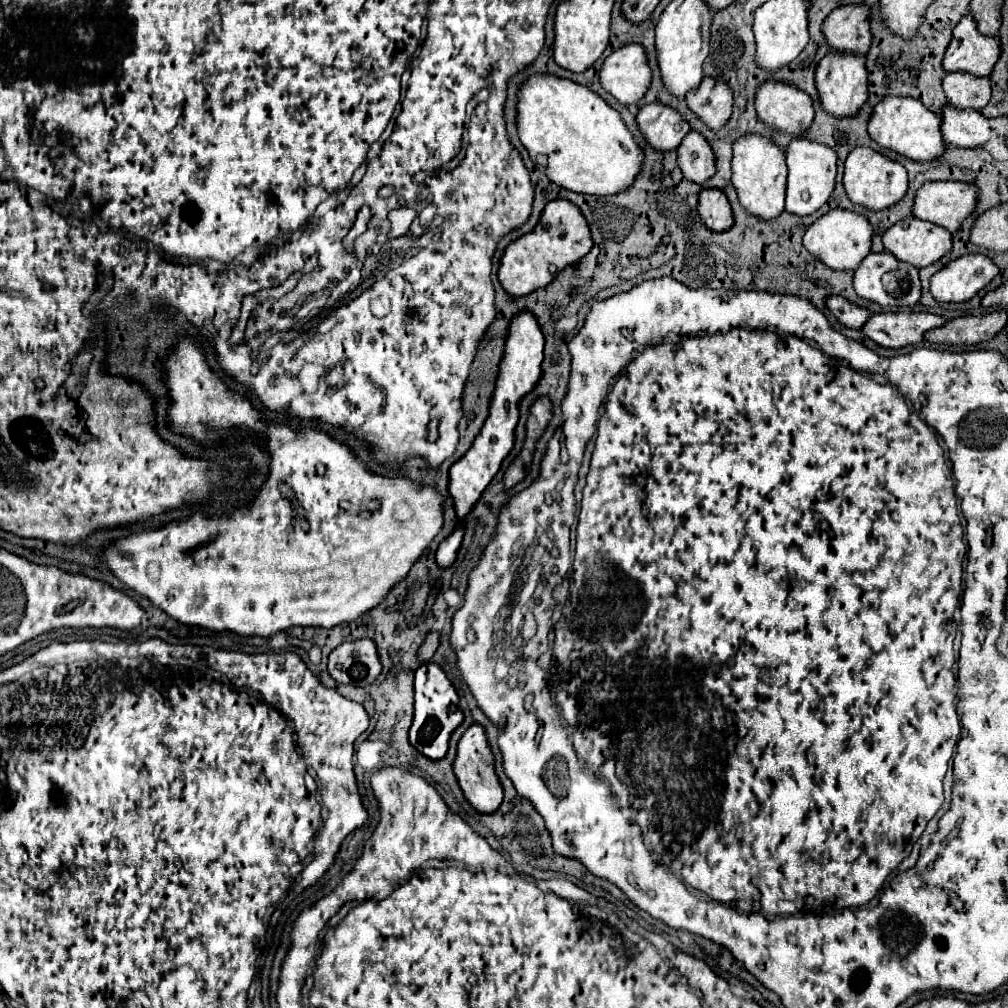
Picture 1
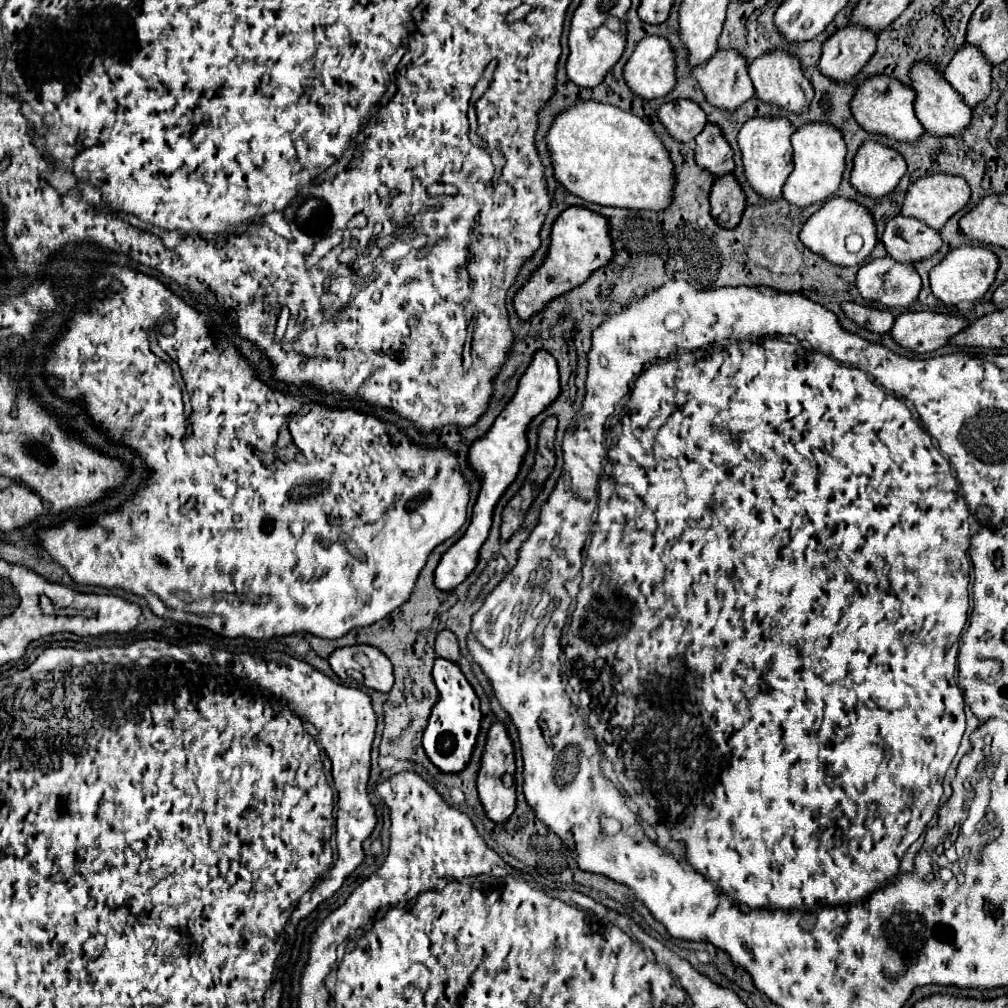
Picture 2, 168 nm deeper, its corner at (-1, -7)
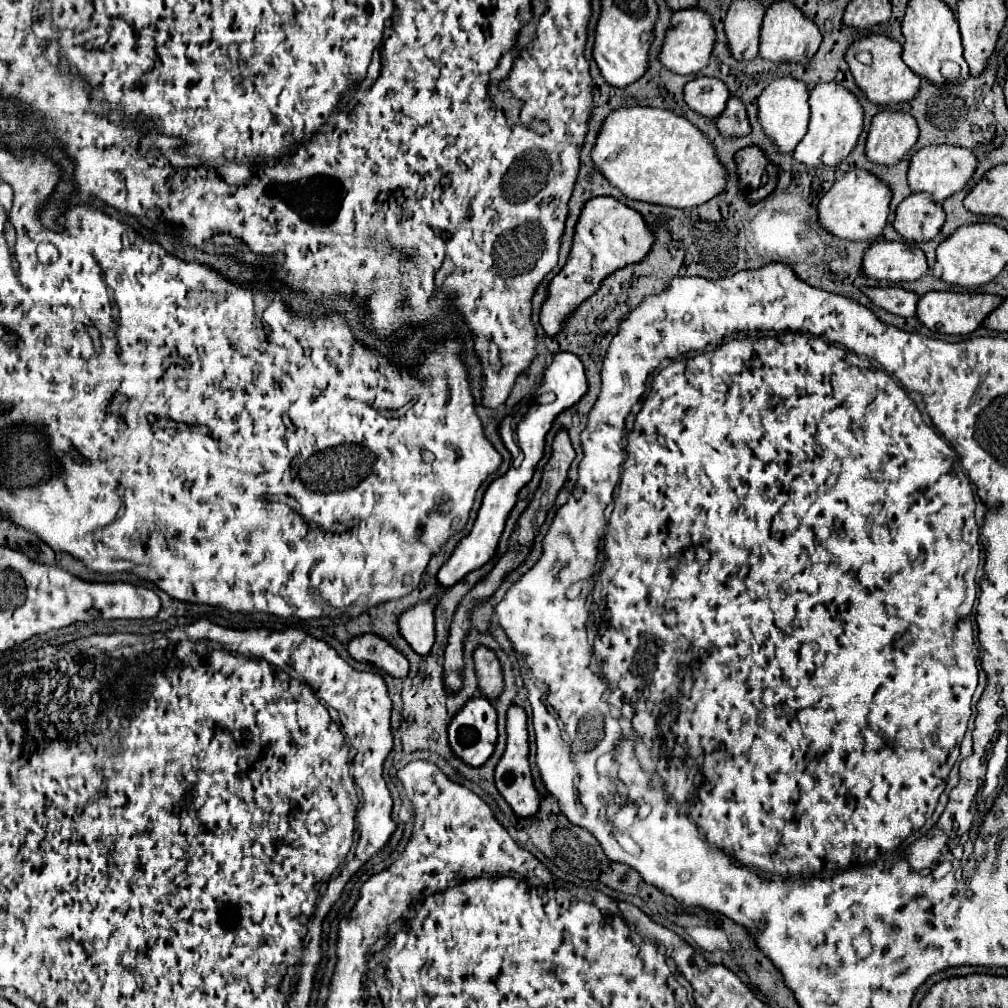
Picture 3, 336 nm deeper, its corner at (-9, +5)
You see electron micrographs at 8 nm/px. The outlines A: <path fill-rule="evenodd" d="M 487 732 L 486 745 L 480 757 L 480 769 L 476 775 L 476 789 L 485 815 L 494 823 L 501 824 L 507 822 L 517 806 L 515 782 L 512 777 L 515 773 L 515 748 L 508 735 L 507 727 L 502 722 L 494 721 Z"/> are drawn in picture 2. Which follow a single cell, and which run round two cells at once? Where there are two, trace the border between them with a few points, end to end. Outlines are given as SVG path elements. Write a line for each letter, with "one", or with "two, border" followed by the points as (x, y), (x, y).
A: one

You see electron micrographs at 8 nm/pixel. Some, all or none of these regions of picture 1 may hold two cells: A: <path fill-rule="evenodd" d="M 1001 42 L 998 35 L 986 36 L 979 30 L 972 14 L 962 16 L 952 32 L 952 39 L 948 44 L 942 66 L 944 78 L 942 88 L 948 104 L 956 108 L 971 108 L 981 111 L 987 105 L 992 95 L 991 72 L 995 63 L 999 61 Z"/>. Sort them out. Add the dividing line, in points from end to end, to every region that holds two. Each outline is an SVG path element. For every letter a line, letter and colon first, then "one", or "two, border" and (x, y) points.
A: two, border (945, 72), (961, 70), (968, 71), (974, 75), (989, 77)

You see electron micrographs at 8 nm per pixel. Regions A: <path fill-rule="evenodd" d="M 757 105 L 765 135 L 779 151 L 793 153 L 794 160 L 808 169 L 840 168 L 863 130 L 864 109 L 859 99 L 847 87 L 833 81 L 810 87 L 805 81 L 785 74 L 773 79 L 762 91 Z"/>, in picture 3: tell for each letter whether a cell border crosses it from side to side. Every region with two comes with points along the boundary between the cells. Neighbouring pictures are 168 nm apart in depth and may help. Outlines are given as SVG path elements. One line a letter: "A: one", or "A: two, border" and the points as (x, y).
A: two, border (810, 87), (808, 90), (810, 112), (807, 127), (805, 133), (795, 144), (793, 152)

